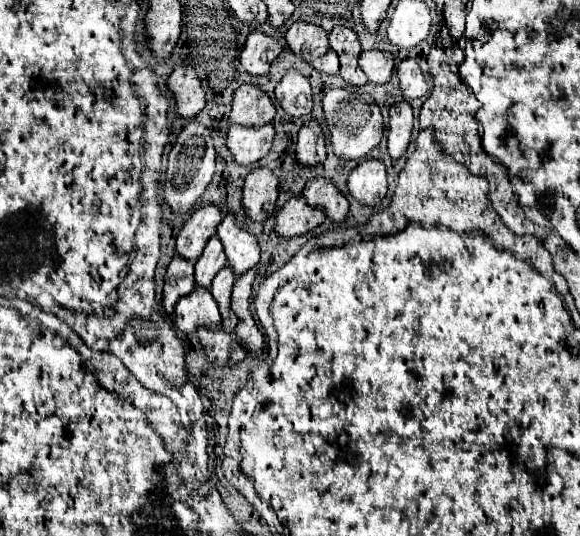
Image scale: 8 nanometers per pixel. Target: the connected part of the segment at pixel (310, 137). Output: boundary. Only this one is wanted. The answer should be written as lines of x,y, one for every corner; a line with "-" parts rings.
311,119
309,123
303,123
299,129
299,141
297,141
297,161
301,165
315,165
325,161
325,135
323,127
317,119

